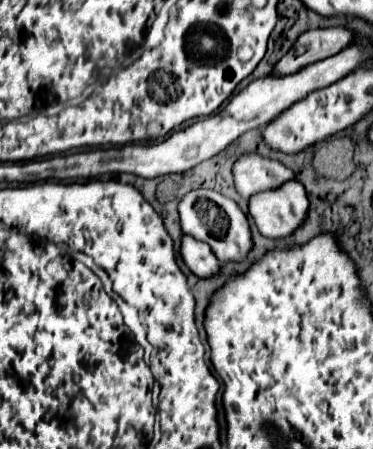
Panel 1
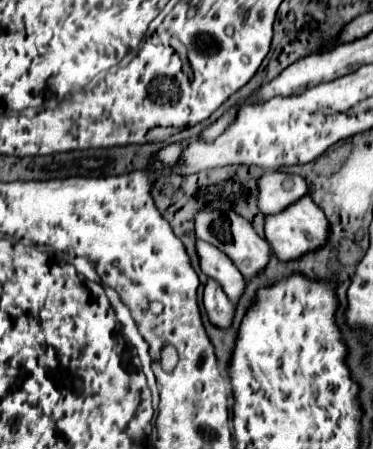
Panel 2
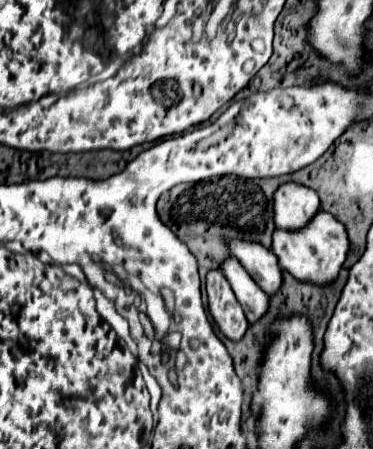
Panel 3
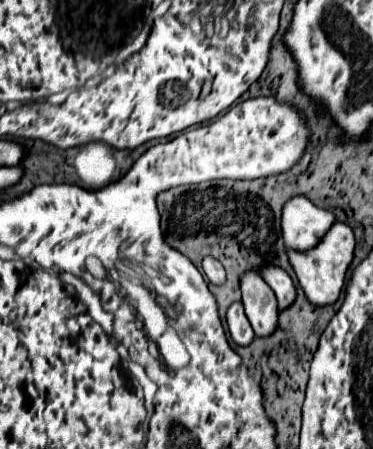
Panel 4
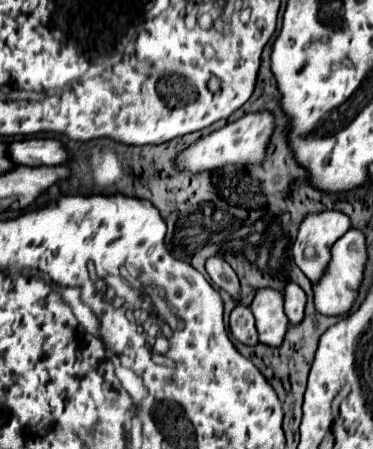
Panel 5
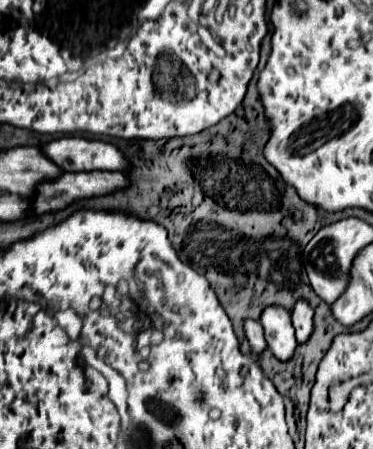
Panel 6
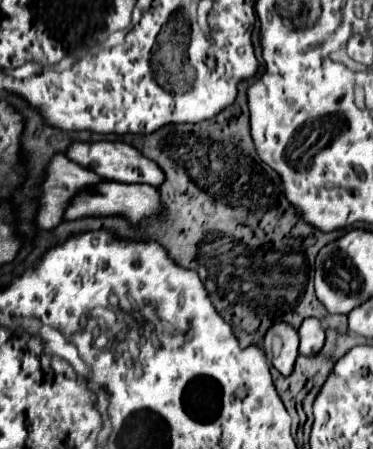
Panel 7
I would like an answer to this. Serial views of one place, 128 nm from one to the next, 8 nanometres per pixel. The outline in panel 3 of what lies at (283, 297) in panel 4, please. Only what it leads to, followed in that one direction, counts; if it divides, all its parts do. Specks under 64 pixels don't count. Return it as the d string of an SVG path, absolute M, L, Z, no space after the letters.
M232 240L230 252L240 260L246 272L266 294L274 296L280 290L282 270L278 266L278 258L274 256L274 252L266 250L258 242L244 242L244 240Z

